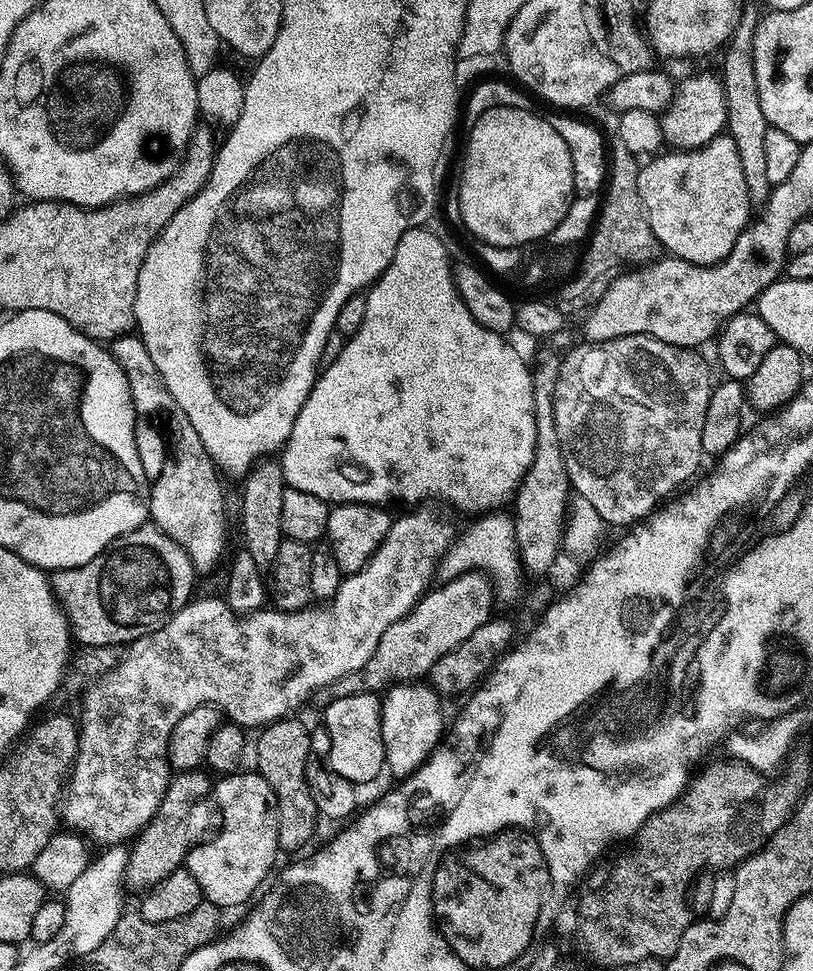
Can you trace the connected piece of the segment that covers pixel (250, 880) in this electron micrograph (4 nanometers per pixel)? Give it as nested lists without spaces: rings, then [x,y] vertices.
[[[255,770],[221,775],[214,784],[214,800],[215,796],[224,825],[213,840],[208,840],[197,848],[196,845],[189,847],[186,866],[190,874],[198,878],[198,886],[205,901],[224,910],[246,903],[252,895],[255,897],[261,891],[260,883],[267,878],[280,848],[280,815],[276,809],[274,790],[270,790],[270,782],[266,782],[266,778],[262,778]]]

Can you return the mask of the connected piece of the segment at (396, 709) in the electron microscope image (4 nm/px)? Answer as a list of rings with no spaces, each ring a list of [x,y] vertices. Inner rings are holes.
[[[405,682],[397,684],[385,691],[380,706],[380,721],[382,722],[382,746],[384,747],[384,763],[387,771],[393,772],[396,778],[411,776],[428,761],[432,751],[440,743],[446,732],[446,720],[440,713],[442,697],[435,688],[424,682]]]

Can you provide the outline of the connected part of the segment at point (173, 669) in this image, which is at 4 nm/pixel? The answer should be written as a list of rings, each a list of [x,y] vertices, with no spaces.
[[[412,510],[409,511],[412,512],[409,516],[397,515],[393,519],[382,546],[378,546],[378,550],[370,558],[367,566],[360,572],[345,575],[338,586],[337,593],[334,594],[332,600],[327,601],[326,606],[309,606],[303,608],[301,612],[281,612],[279,610],[268,612],[269,610],[261,610],[259,612],[237,614],[228,605],[228,601],[223,598],[217,598],[217,600],[199,600],[199,598],[196,598],[189,602],[185,608],[179,608],[158,630],[133,640],[131,644],[127,645],[126,651],[121,655],[119,662],[109,672],[101,675],[95,681],[97,684],[84,696],[84,709],[81,710],[80,716],[78,715],[78,731],[80,733],[78,746],[80,748],[76,751],[76,761],[72,764],[71,773],[66,781],[66,791],[62,796],[63,823],[65,820],[68,823],[65,825],[71,831],[87,838],[89,841],[97,840],[100,846],[120,846],[131,841],[148,825],[150,818],[154,818],[158,806],[164,801],[168,781],[174,775],[174,769],[168,754],[168,743],[172,737],[174,726],[178,726],[178,722],[182,722],[182,718],[186,714],[190,714],[190,710],[194,710],[199,704],[214,704],[223,709],[231,723],[238,724],[245,730],[251,730],[251,728],[256,730],[261,726],[273,724],[275,720],[285,719],[291,713],[288,711],[303,696],[309,695],[308,697],[311,697],[317,690],[325,688],[329,684],[335,684],[338,678],[364,668],[366,662],[370,662],[370,654],[374,654],[374,646],[378,646],[378,638],[382,638],[382,634],[386,634],[386,626],[398,622],[398,618],[405,616],[420,601],[428,586],[426,585],[428,578],[431,574],[433,576],[438,559],[450,543],[450,536],[444,533],[443,526],[430,513],[420,511],[424,510]]]

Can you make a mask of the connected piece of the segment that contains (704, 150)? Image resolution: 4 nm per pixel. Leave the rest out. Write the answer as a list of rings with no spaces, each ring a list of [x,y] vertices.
[[[721,134],[701,148],[668,150],[649,160],[638,174],[638,191],[665,253],[692,264],[723,262],[748,227],[748,211],[754,208],[734,138]]]

